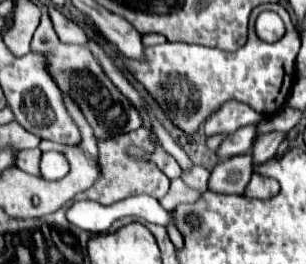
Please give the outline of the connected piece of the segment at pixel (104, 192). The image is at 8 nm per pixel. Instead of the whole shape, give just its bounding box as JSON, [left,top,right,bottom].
[82,126,170,204]

